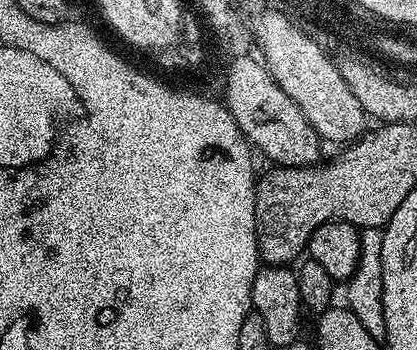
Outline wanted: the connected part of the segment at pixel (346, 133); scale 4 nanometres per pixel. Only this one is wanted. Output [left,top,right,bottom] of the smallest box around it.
[257,16,367,143]

